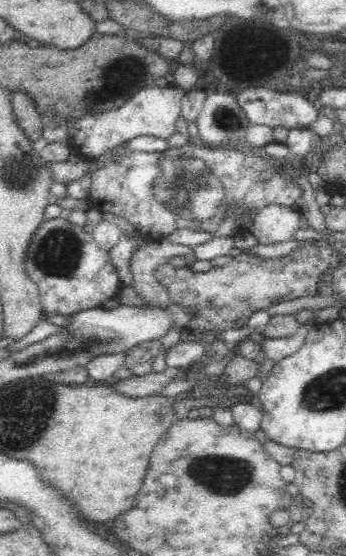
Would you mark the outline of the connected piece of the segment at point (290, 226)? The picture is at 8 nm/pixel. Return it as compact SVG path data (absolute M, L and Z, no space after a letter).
M273 203L255 214L247 231L254 236L257 244L287 242L295 238L301 218L297 210Z

